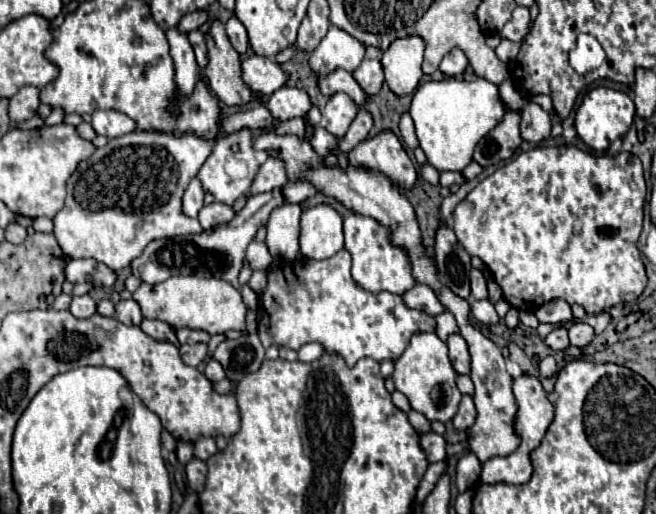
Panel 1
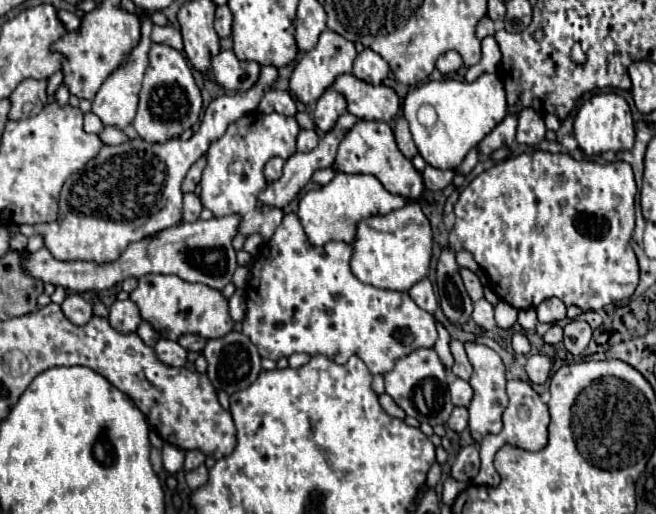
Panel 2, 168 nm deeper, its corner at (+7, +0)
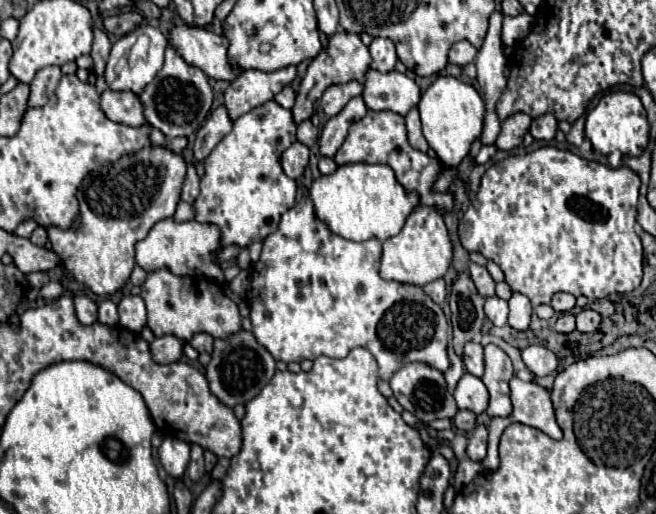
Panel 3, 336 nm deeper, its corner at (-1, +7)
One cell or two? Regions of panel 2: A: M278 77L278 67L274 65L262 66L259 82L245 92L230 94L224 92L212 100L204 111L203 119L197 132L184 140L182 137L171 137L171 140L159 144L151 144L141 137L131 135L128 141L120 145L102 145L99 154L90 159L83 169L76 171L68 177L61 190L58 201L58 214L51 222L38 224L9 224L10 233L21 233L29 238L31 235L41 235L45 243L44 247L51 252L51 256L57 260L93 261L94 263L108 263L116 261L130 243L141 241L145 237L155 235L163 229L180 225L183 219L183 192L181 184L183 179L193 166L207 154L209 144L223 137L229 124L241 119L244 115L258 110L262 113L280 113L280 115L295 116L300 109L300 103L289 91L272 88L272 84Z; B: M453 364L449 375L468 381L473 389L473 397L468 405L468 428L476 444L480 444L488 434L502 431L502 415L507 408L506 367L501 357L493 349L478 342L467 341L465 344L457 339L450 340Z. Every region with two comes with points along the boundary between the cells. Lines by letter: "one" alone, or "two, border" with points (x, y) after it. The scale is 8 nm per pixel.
A: two, border (270, 87), (260, 96), (257, 103), (258, 109)
B: two, border (464, 344), (464, 351), (471, 366), (471, 374), (468, 380)

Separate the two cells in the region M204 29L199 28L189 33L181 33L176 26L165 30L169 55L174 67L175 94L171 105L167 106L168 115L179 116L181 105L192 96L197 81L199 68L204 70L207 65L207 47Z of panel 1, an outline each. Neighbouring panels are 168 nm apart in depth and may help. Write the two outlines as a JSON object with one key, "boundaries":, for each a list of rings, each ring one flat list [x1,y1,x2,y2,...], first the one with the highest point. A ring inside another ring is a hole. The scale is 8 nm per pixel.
{"boundaries":[[[174,26,165,30,165,37,174,67,175,94,171,105,167,106,168,115,173,117,181,114,182,102,192,96,199,81,199,66,186,33]],[[199,28,187,33,187,40,190,42,191,49,196,56,196,62,202,70,204,70,207,65,207,47,203,32,204,29]]]}

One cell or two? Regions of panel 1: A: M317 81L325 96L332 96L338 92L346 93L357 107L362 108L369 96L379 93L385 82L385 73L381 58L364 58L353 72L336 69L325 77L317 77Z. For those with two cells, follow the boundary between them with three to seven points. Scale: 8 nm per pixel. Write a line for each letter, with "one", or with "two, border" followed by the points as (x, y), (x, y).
A: two, border (352, 72), (353, 78), (369, 95)

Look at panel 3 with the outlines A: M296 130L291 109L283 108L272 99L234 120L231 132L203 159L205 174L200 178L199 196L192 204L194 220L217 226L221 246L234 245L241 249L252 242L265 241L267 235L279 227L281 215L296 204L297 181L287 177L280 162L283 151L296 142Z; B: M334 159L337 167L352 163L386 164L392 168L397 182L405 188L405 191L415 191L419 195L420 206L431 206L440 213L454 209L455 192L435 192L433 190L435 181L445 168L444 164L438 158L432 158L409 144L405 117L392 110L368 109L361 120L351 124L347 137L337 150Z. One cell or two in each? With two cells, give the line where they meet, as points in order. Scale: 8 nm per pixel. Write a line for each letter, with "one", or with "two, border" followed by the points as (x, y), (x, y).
A: one
B: one

